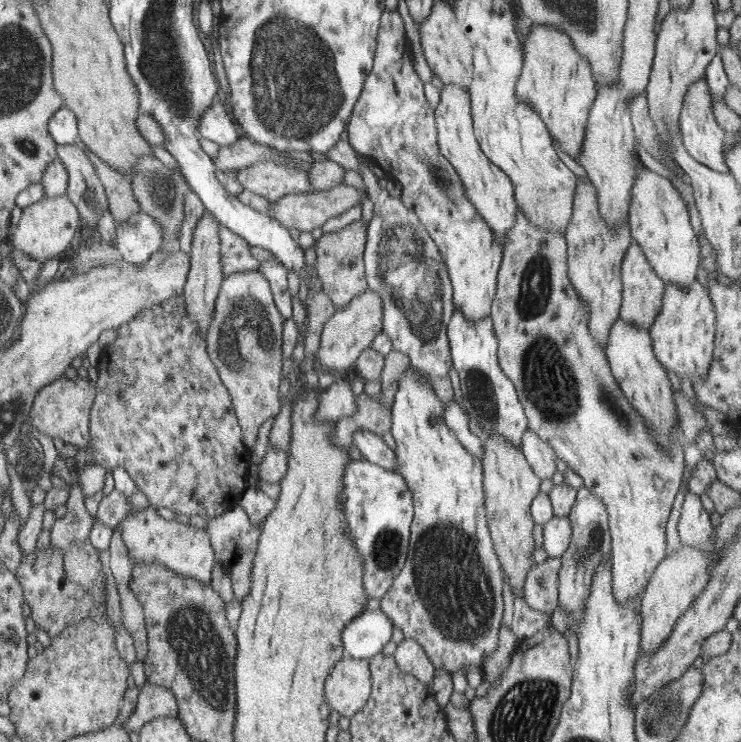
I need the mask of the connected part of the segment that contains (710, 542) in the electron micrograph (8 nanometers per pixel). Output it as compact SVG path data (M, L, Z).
M686 492L677 524L682 546L700 548L704 552L714 550L716 537L710 515L703 507L700 495Z

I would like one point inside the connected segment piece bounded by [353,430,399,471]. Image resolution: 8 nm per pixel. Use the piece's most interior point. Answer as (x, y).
(374, 450)

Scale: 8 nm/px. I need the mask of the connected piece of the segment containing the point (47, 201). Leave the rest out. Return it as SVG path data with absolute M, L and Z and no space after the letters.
M67 193L58 197L44 196L40 201L23 209L21 219L14 229L11 244L44 264L52 259L50 256L56 256L70 246L70 240L74 238L78 226L80 226L80 214L76 210L76 203Z

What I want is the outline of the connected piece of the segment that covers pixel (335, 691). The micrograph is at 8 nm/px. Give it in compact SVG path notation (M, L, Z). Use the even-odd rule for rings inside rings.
M347 656L334 665L325 684L325 697L340 716L350 718L364 708L372 696L372 688L369 659Z

